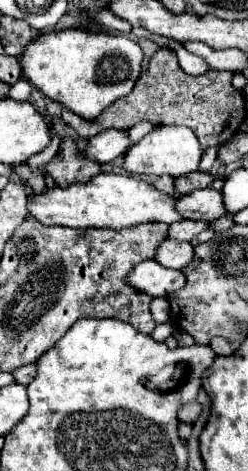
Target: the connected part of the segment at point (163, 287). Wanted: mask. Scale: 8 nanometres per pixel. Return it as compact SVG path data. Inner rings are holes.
M142 261L126 275L126 285L150 297L168 297L186 285L186 277L178 269L162 267L156 261Z

